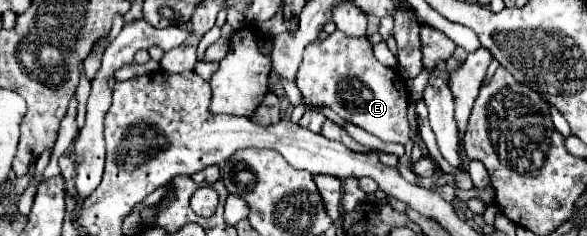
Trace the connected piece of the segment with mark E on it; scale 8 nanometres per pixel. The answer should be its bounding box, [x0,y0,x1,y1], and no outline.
[296,30,410,144]

